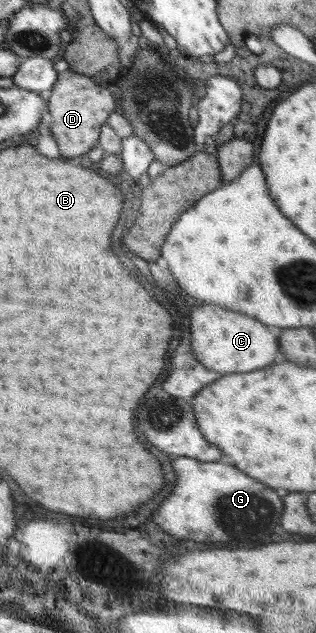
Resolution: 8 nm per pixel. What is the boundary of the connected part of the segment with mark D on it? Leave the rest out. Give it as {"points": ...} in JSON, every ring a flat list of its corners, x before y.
{"points":[[71,71,58,74,50,89,48,110,51,115,51,133,59,144,61,157,79,157,97,146,99,133,111,113,118,110,118,101,113,87,103,86,83,73]]}

